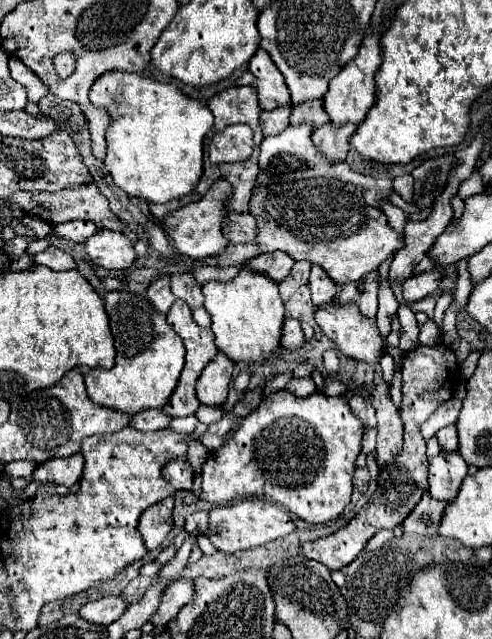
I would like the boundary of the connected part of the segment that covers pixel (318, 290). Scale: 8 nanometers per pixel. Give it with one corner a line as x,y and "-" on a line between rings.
318,265
312,267
310,277
308,277
308,285
312,289
312,303
314,303
314,307
320,307
320,305
330,303
332,297
338,293
336,283

